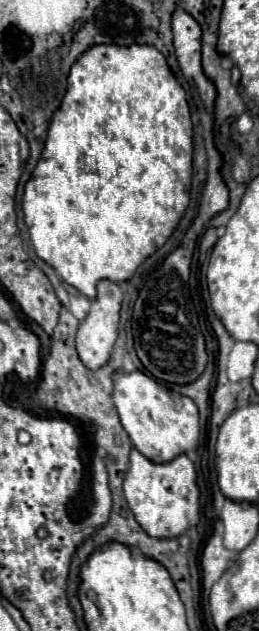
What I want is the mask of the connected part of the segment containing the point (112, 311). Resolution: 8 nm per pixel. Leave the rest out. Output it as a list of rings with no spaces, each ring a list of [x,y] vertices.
[[[101,279],[97,283],[97,295],[91,301],[91,309],[87,313],[87,317],[79,323],[77,327],[77,353],[79,359],[89,367],[89,369],[99,369],[101,365],[105,365],[105,361],[109,359],[113,345],[117,341],[117,327],[119,327],[119,311],[121,311],[121,289],[117,283],[109,281],[109,279]]]

